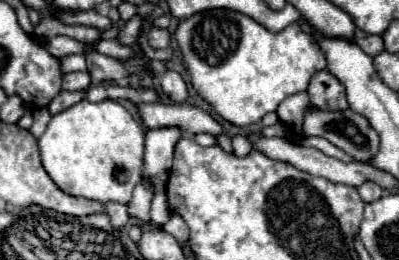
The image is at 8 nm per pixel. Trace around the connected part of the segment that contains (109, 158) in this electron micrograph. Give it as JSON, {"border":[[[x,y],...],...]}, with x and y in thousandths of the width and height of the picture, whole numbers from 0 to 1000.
{"border":[[[201,385],[180,415],[130,446],[95,554],[110,654],[175,754],[226,762],[256,785],[321,785],[336,715],[356,692],[361,500],[291,385]]]}

